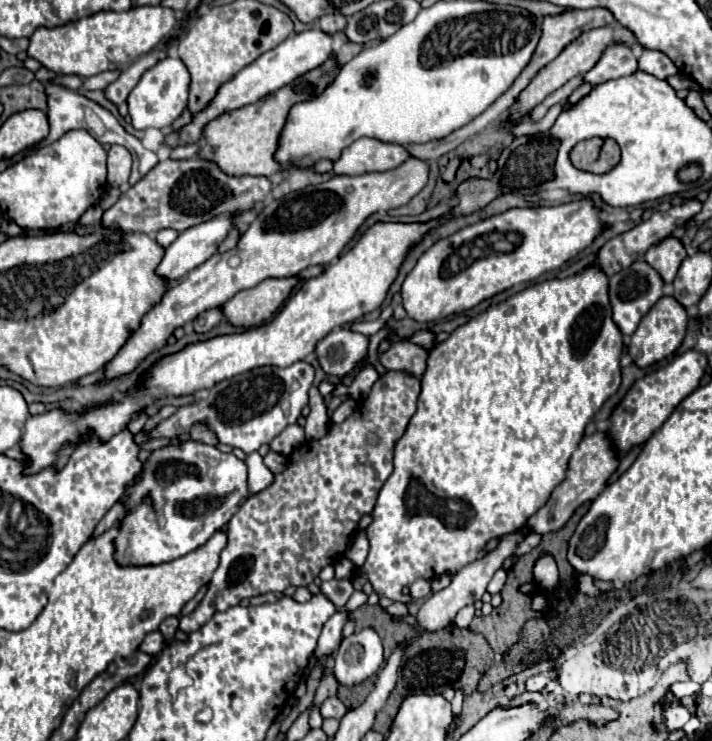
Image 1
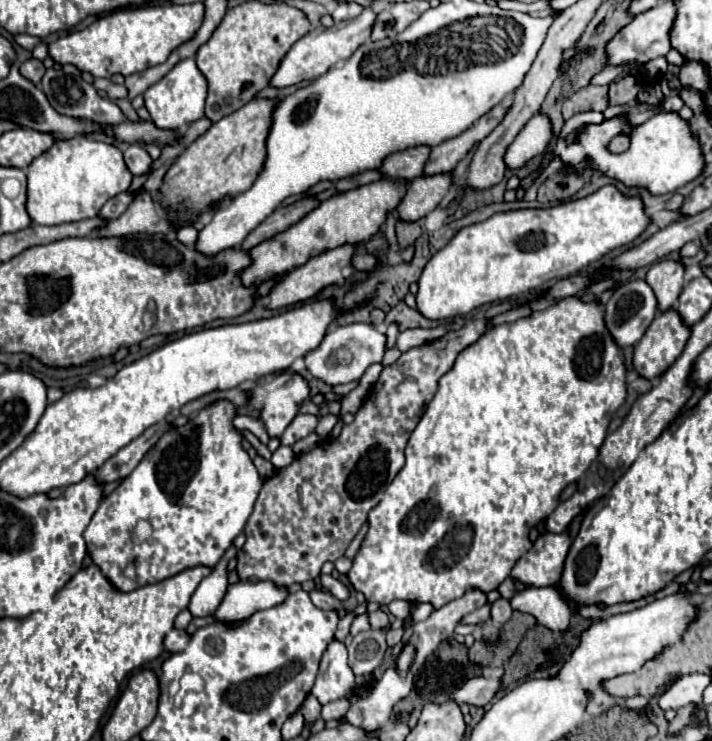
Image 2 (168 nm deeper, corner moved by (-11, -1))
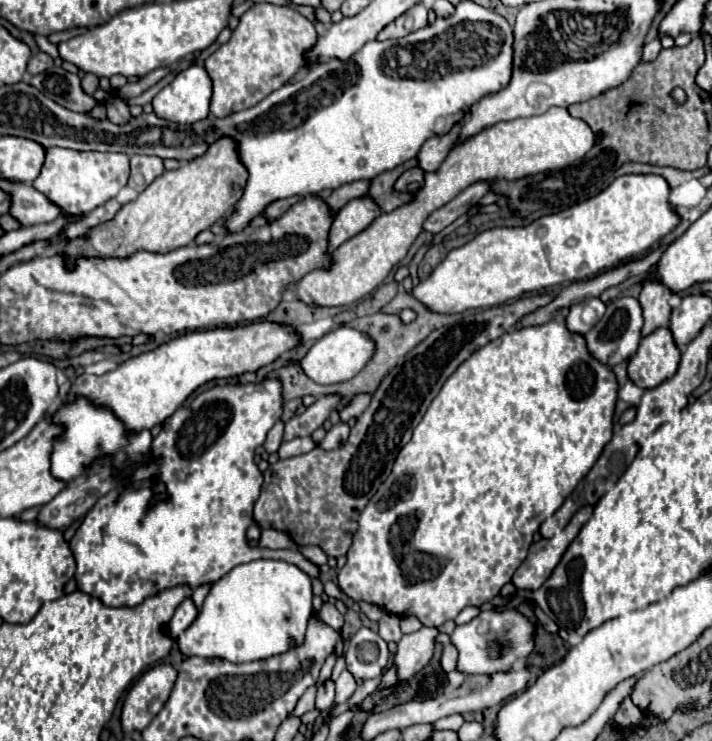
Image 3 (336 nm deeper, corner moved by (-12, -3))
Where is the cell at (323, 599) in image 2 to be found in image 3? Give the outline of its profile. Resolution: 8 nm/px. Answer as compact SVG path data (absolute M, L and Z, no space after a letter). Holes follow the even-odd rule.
M332 602L322 604L322 608L320 608L320 618L322 618L324 624L328 624L330 628L334 628L336 632L340 632L340 628L344 626L344 616L334 608Z

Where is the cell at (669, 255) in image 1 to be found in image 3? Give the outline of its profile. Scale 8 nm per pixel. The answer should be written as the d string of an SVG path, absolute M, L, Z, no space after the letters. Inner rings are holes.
M646 282L642 286L642 292L638 296L638 302L642 306L642 316L644 316L642 336L648 336L656 328L670 324L670 312L672 312L668 304L670 296L672 292L658 282Z

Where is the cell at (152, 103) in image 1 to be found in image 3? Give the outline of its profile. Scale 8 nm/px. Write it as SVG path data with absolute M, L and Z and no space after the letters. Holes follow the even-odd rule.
M204 66L182 70L152 100L156 116L180 124L194 124L208 116L212 98L212 80Z

